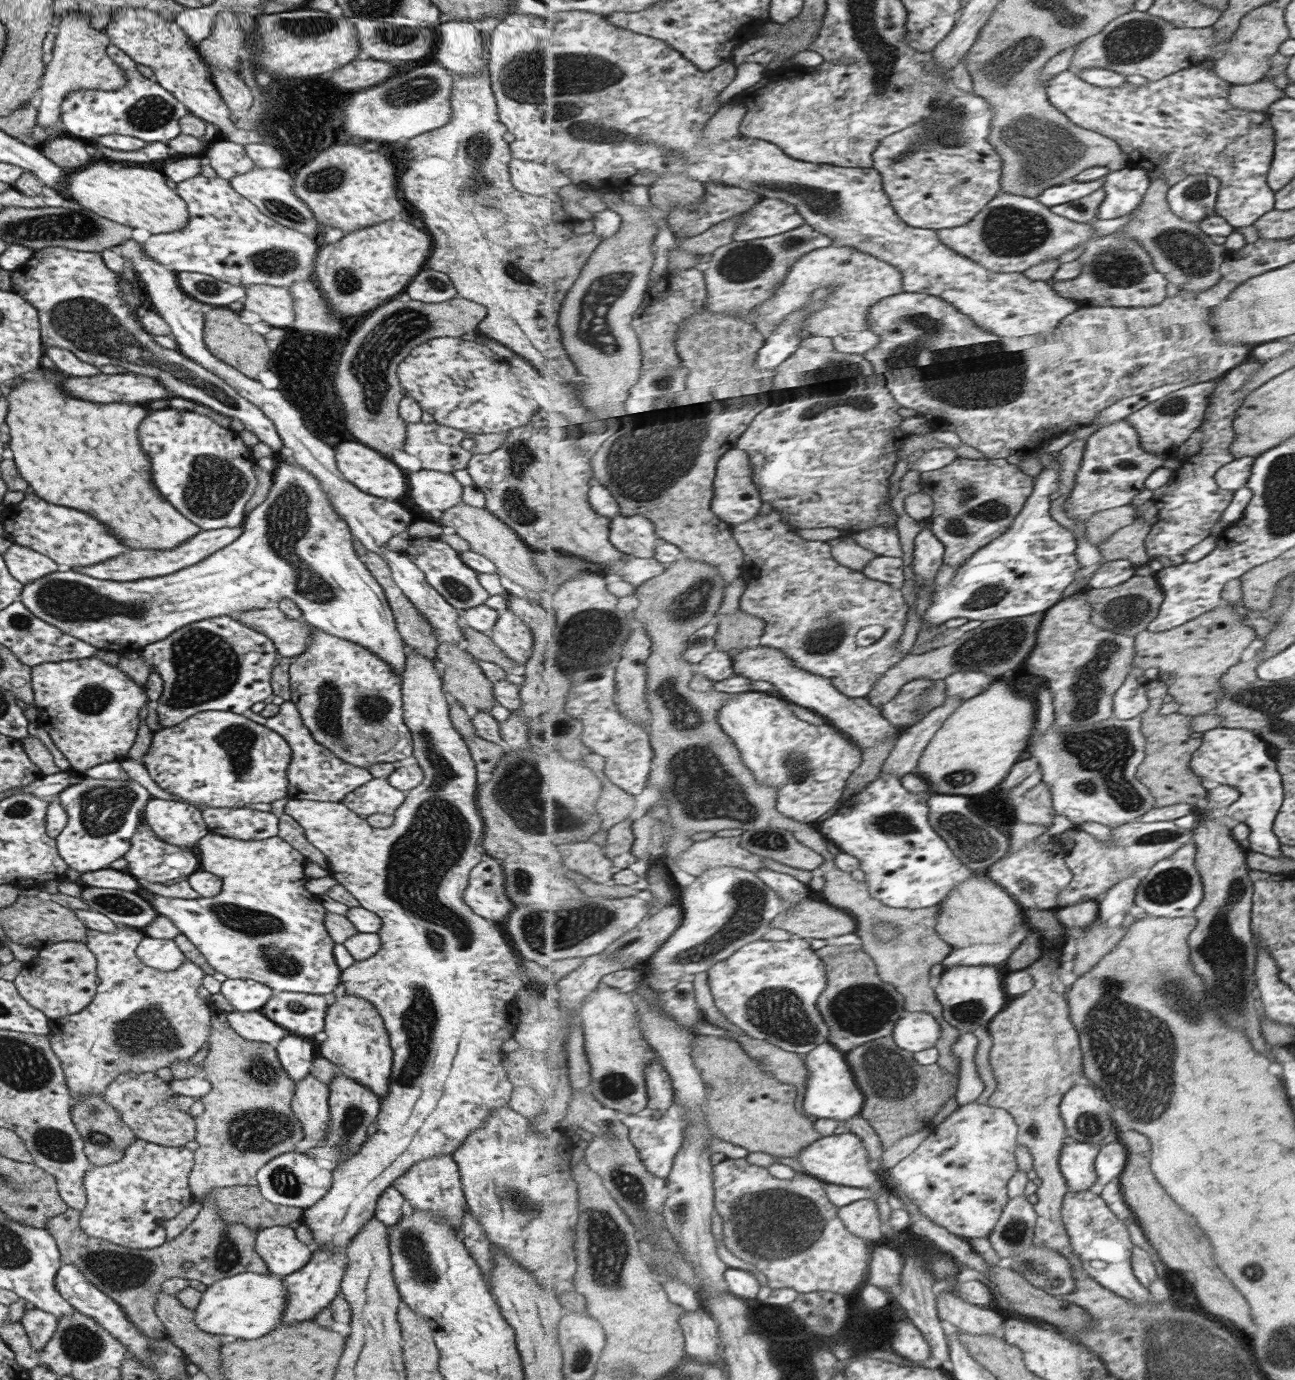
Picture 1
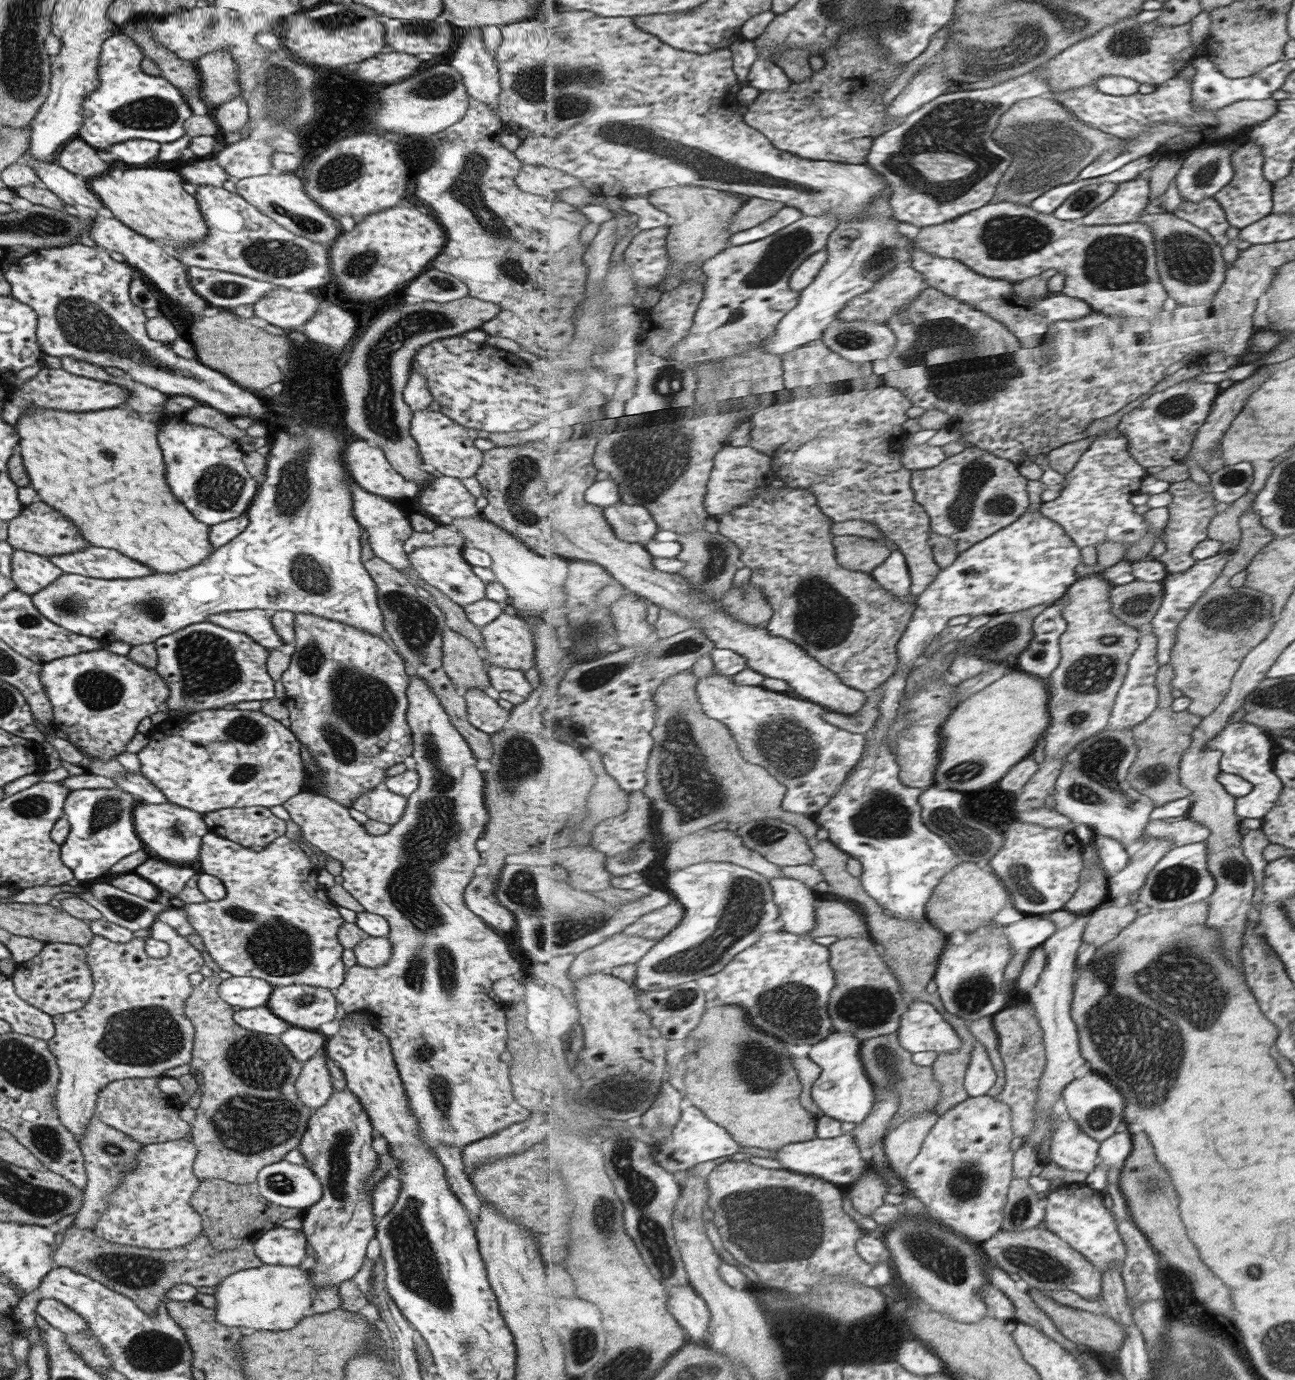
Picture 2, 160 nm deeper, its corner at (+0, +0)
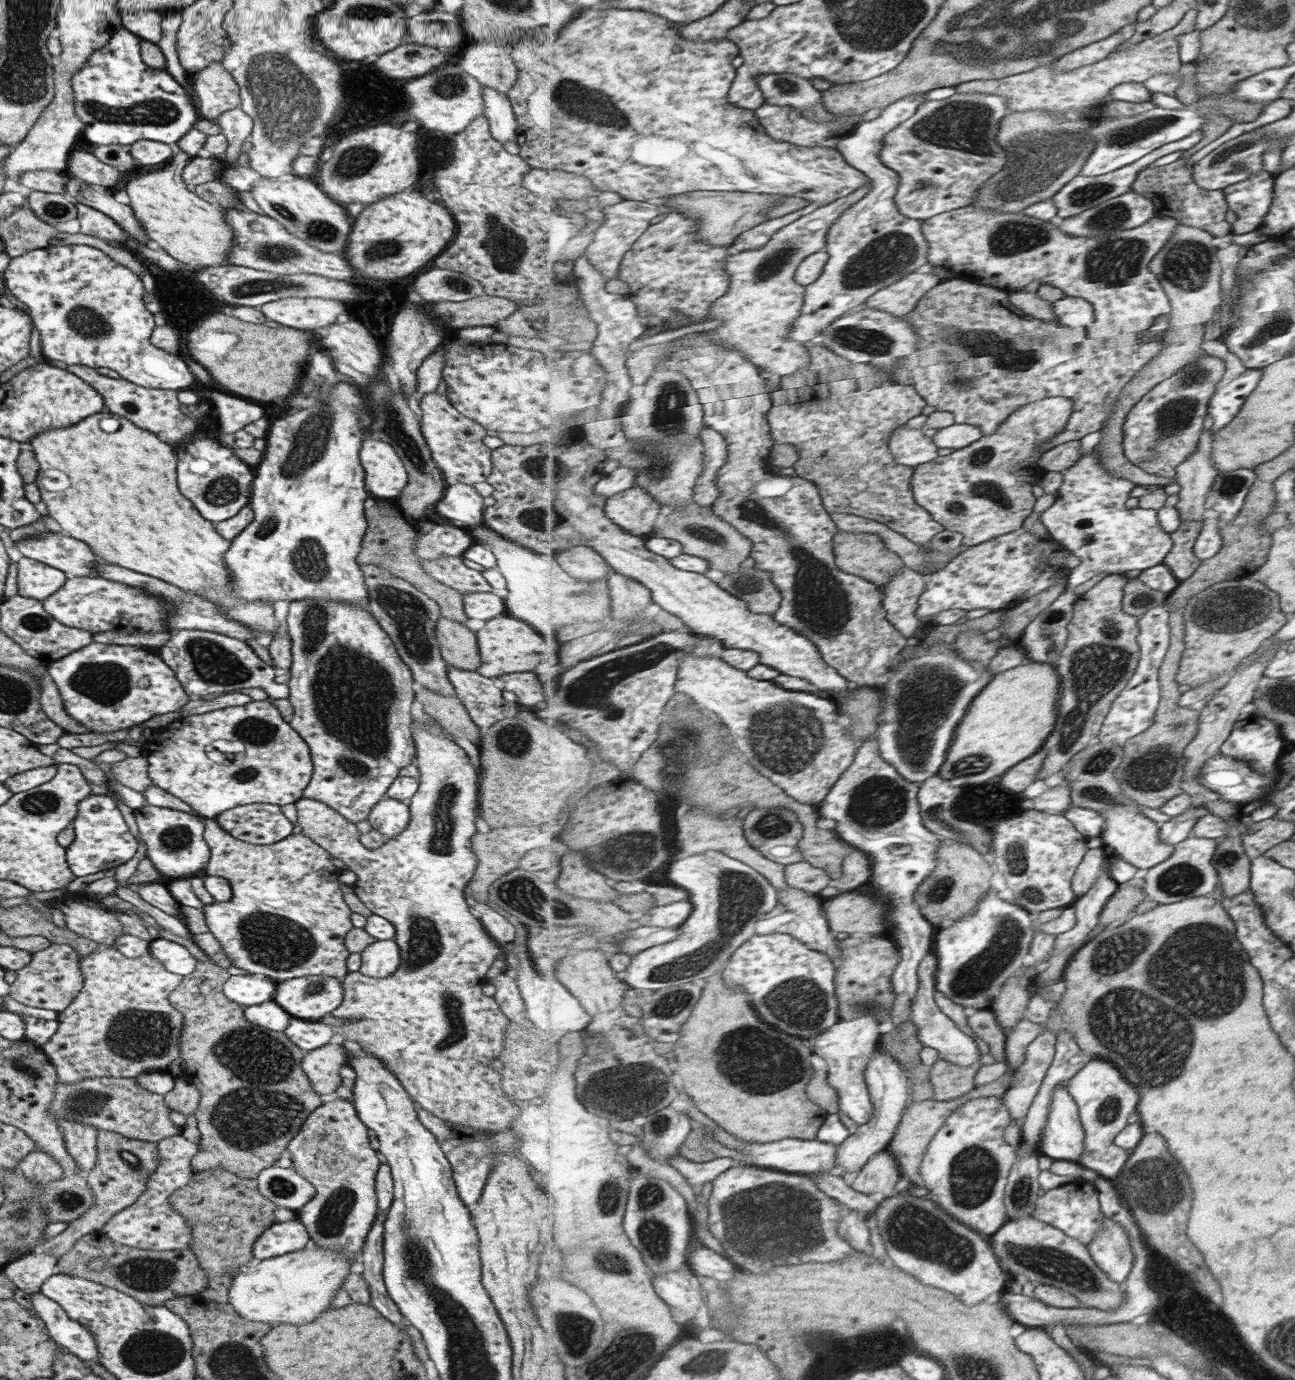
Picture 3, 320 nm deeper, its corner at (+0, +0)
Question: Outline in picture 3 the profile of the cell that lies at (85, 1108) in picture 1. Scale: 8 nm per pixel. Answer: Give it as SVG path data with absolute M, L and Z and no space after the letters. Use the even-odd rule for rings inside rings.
M97 1130L95 1146L96 1166L84 1176L93 1195L92 1207L87 1212L83 1212L77 1220L69 1222L63 1232L48 1238L37 1248L39 1251L44 1250L44 1252L54 1254L57 1259L64 1256L80 1236L93 1231L101 1231L110 1216L133 1204L145 1190L147 1179L152 1176L159 1164L160 1158L155 1143L127 1139L116 1132Z

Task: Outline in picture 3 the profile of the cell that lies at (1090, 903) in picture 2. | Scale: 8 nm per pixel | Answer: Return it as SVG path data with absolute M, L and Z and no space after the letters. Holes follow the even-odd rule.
M1106 847L1089 848L1087 854L1083 856L1073 880L1071 880L1071 890L1078 898L1083 898L1085 894L1089 894L1089 890L1095 886L1101 868L1105 864L1109 850Z

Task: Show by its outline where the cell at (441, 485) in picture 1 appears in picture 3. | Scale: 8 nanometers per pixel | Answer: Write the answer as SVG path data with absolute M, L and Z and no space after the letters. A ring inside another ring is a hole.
M456 482L445 485L442 497L435 504L435 512L451 522L459 522L459 529L481 527L484 503L473 485Z

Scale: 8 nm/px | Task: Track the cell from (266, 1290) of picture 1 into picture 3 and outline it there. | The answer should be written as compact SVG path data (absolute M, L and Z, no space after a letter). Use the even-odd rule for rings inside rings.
M309 1244L301 1250L296 1250L281 1256L274 1256L260 1260L257 1264L242 1268L233 1275L228 1288L228 1302L234 1311L244 1319L269 1323L270 1326L278 1324L305 1324L315 1320L320 1313L329 1308L333 1297L342 1286L344 1278L350 1275L351 1261L341 1251L334 1251L330 1248Z

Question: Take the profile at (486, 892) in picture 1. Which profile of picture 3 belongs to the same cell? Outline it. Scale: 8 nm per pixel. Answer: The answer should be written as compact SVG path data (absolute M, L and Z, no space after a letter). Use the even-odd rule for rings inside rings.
M475 901L470 912L479 919L485 933L500 946L513 941L515 930L513 926L495 910L491 910L485 903Z

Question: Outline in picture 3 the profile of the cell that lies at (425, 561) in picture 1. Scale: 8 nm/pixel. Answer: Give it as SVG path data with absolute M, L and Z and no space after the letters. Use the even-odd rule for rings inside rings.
M444 556L435 560L420 559L423 570L443 584L457 589L462 596L470 592L491 592L481 572L462 563L462 556Z

